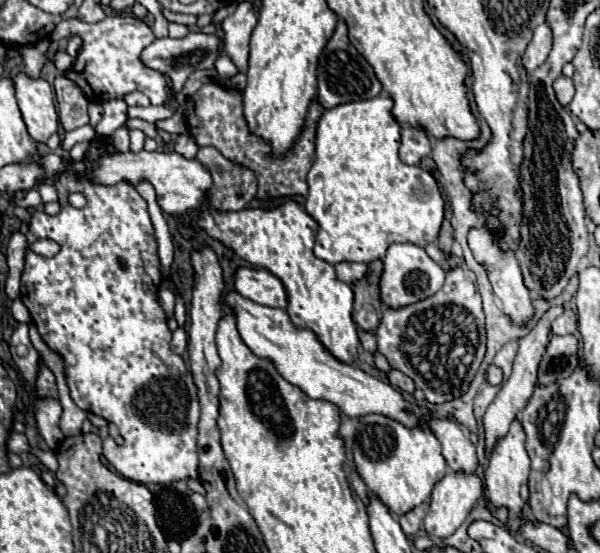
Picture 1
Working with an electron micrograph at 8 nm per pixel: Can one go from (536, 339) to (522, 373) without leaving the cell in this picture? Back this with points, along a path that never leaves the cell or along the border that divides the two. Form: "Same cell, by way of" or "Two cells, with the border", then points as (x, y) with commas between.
Same cell, by way of (528, 357)

